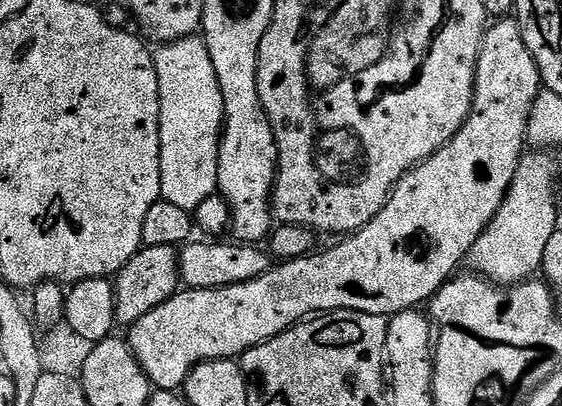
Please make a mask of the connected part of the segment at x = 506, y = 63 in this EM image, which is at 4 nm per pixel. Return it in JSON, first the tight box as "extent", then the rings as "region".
{"extent":[125,19,541,390],"region":[[[499,19],[488,28],[483,34],[483,45],[479,49],[479,62],[475,68],[475,94],[473,95],[473,103],[471,104],[471,113],[467,116],[467,121],[457,131],[457,135],[453,139],[449,139],[449,143],[445,143],[445,147],[441,147],[429,159],[425,159],[414,169],[410,169],[403,178],[400,179],[395,190],[391,193],[391,200],[387,206],[378,213],[373,220],[363,229],[344,236],[340,245],[335,245],[332,249],[327,249],[324,253],[320,251],[312,252],[305,257],[298,257],[292,261],[272,264],[270,269],[265,271],[265,275],[261,275],[257,279],[249,279],[245,283],[237,283],[236,285],[226,285],[220,289],[188,289],[176,291],[173,296],[165,303],[161,303],[161,307],[153,307],[153,311],[149,311],[149,315],[141,315],[141,319],[137,319],[135,325],[130,326],[129,332],[126,334],[125,340],[131,346],[133,355],[137,359],[137,363],[141,363],[141,367],[145,371],[147,378],[151,380],[155,389],[173,389],[178,390],[180,387],[186,386],[187,376],[195,370],[196,365],[201,361],[226,361],[228,359],[242,358],[248,349],[257,347],[261,343],[265,343],[269,339],[273,339],[277,335],[281,335],[286,329],[293,325],[298,325],[300,321],[310,318],[312,315],[322,315],[325,313],[335,313],[338,309],[352,309],[353,311],[361,311],[369,315],[377,315],[378,317],[392,318],[396,313],[405,312],[407,310],[418,310],[422,301],[423,304],[430,302],[435,292],[446,285],[452,277],[456,276],[459,264],[464,264],[465,258],[470,254],[471,249],[477,243],[477,239],[485,231],[485,227],[489,227],[491,220],[497,215],[497,211],[501,207],[501,203],[507,198],[509,187],[515,178],[515,172],[519,166],[519,161],[525,155],[525,146],[528,144],[528,125],[530,123],[530,111],[534,105],[534,101],[538,99],[541,90],[541,78],[539,68],[533,59],[533,55],[529,51],[529,47],[523,38],[523,32],[519,30],[518,20],[515,19]]]}

